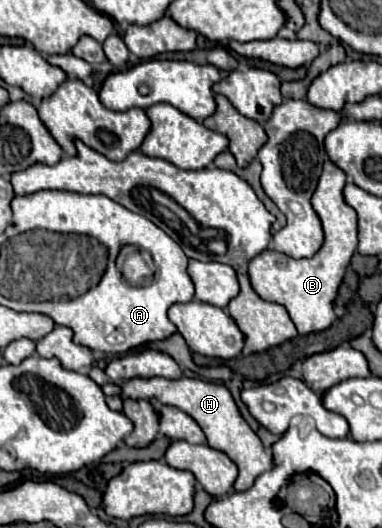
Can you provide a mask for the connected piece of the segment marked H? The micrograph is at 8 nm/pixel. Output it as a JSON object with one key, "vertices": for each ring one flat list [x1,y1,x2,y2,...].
{"vertices":[[180,377,180,379,132,379,122,385,122,395,130,399,150,399,152,403,162,403,170,407,178,407,180,411,188,413,206,433,208,445,212,449,224,451,236,465,238,465,238,479,234,483,236,491,246,491,254,485,256,477,262,471,268,471,274,467,274,459,270,453,266,453,260,437,250,429,250,425,244,421,244,417,238,411,236,401,232,399,230,391,222,383,210,383,202,379,192,377]]}

